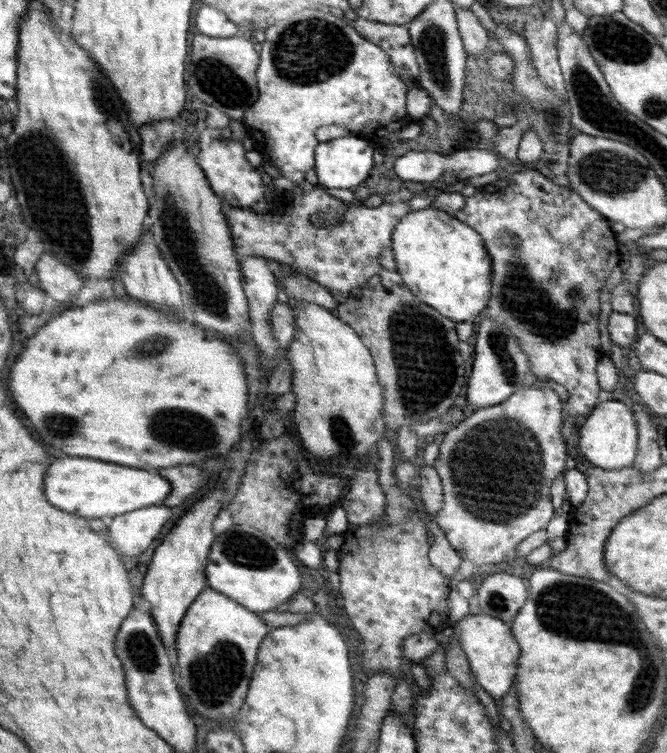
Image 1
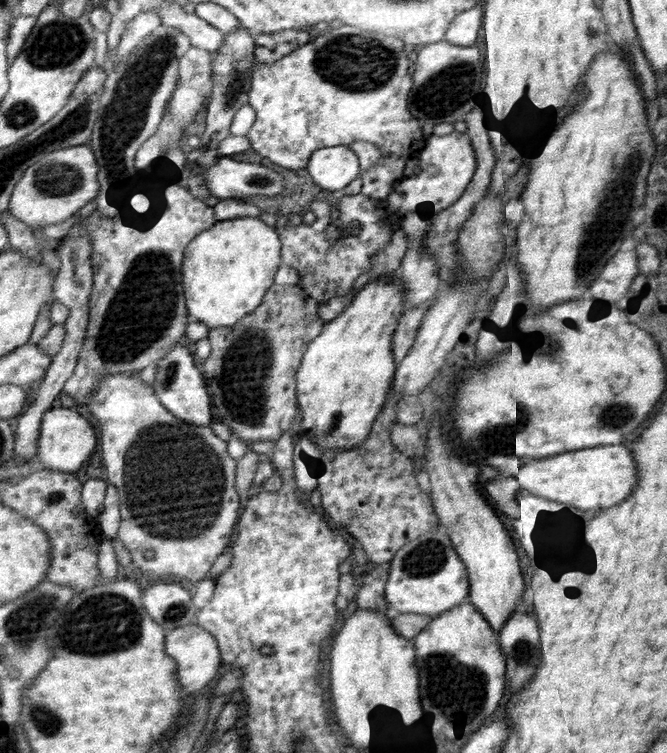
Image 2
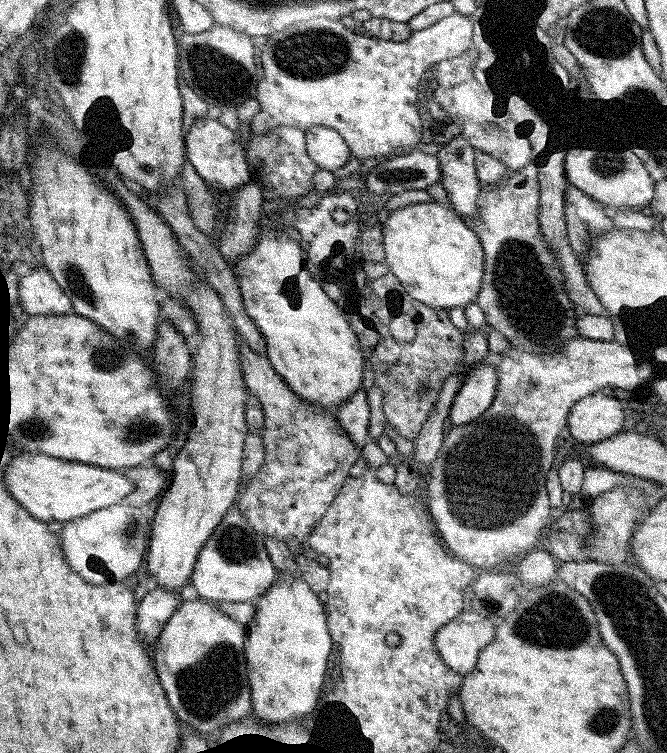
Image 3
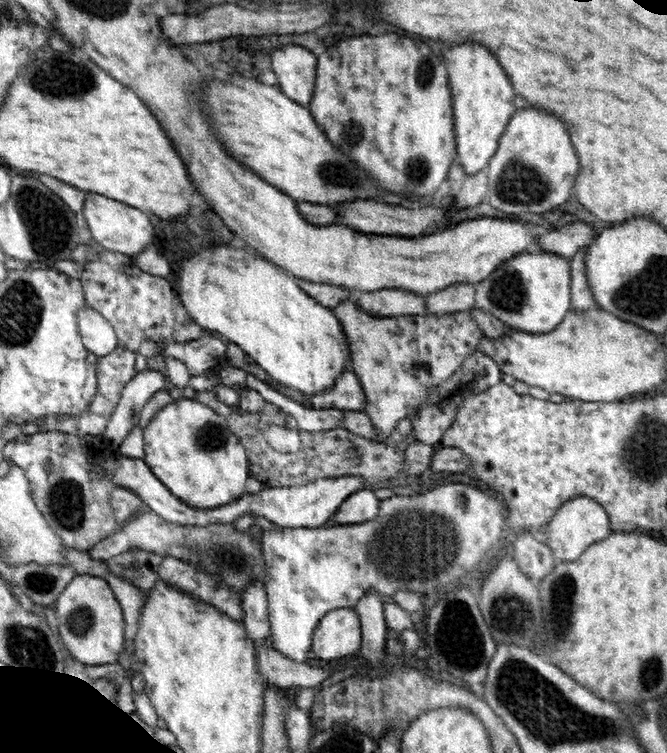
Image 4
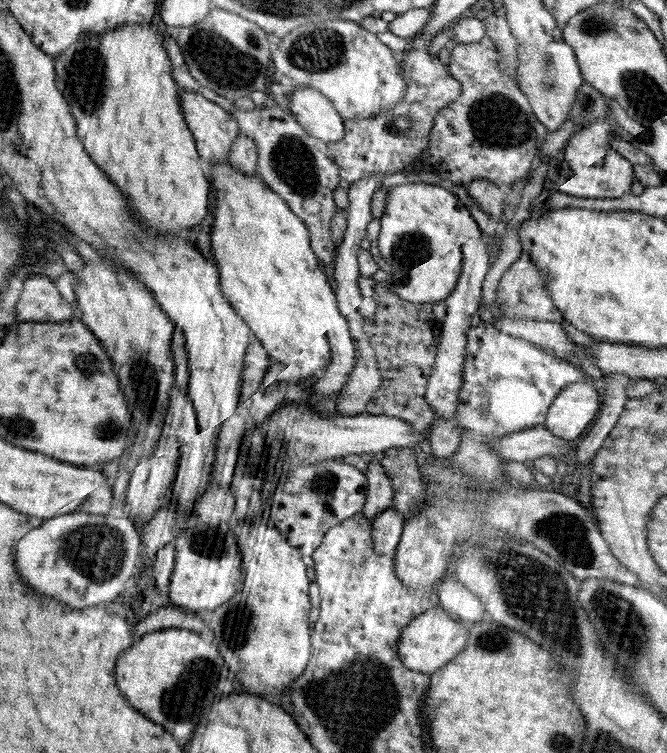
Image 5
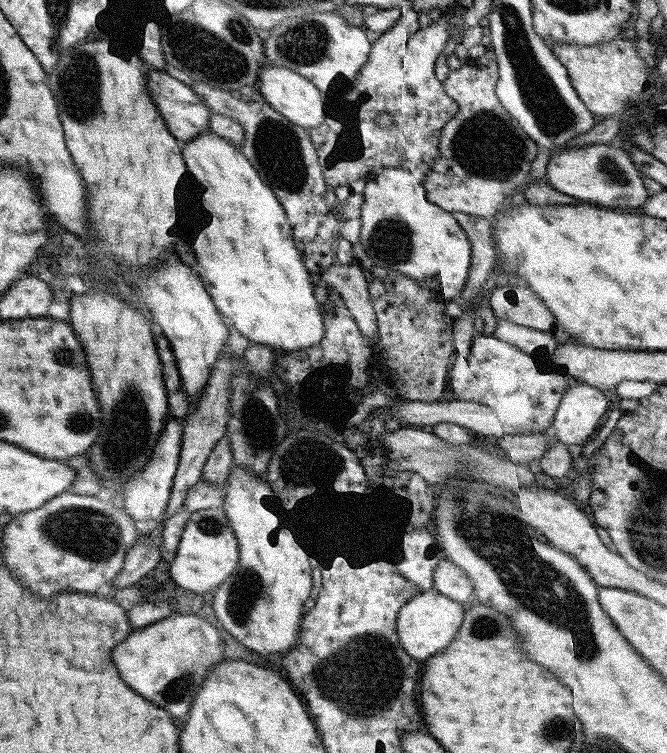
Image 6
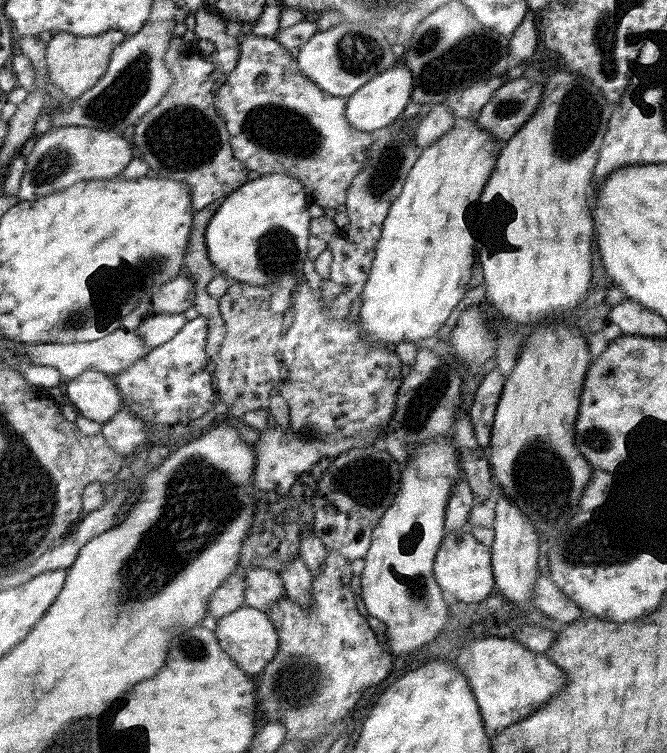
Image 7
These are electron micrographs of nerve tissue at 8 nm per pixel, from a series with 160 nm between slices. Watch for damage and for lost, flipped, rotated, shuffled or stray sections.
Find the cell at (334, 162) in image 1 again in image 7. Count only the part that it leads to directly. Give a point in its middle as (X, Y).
(373, 108)

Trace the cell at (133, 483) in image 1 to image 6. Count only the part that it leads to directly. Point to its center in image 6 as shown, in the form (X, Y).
(8, 481)

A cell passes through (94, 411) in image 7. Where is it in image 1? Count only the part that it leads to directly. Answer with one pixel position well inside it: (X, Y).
(608, 438)

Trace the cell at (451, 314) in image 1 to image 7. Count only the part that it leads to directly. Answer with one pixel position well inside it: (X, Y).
(262, 231)

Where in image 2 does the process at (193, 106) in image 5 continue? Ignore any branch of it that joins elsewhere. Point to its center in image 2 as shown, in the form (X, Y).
(448, 164)

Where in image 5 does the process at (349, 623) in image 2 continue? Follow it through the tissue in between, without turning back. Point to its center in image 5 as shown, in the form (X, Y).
(262, 633)

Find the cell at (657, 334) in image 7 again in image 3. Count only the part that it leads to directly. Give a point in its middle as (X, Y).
(38, 294)

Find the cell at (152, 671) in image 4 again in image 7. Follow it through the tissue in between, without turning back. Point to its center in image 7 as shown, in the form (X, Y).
(80, 261)

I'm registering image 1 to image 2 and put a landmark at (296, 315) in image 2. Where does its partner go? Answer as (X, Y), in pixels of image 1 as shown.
(372, 305)

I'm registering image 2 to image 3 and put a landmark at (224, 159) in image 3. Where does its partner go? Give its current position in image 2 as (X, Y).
(444, 169)

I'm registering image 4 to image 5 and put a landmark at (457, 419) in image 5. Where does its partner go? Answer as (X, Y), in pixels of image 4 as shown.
(353, 514)

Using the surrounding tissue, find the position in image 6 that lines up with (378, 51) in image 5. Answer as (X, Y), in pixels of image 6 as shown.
(365, 44)

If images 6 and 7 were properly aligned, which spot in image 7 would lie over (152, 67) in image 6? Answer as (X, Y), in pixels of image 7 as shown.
(511, 80)

